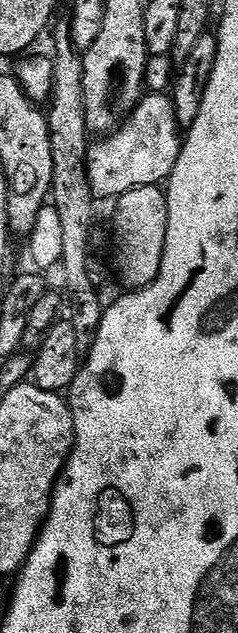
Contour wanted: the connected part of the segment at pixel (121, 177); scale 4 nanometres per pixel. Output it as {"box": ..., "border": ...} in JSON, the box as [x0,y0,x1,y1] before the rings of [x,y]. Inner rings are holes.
{"box":[87,94,183,201],"border":[[[142,94],[140,103],[129,114],[128,119],[116,131],[98,138],[90,146],[87,166],[89,168],[89,184],[91,185],[94,196],[98,200],[110,199],[110,201],[116,201],[122,195],[126,195],[131,189],[156,187],[164,184],[179,161],[182,142],[183,130],[177,124],[175,105],[173,104],[172,98],[168,94]]]}

